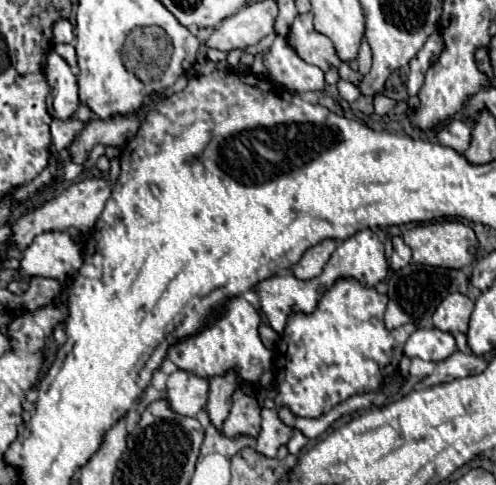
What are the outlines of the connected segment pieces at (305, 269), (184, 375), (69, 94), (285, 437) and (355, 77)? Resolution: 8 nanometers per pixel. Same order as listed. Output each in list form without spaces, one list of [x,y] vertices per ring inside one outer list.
[[[322,240],[320,244],[308,248],[304,252],[304,256],[300,258],[300,262],[292,268],[294,276],[298,280],[310,280],[310,278],[320,276],[324,264],[328,262],[328,258],[330,258],[330,254],[334,250],[336,250],[336,242],[334,240]]]
[[[176,370],[166,384],[170,408],[184,416],[196,416],[208,400],[208,380],[186,370]]]
[[[50,50],[46,56],[44,74],[48,78],[52,92],[54,116],[62,120],[72,120],[74,112],[80,106],[80,100],[78,100],[78,82],[70,66],[66,64],[64,58],[60,58],[54,50]]]
[[[262,408],[262,430],[256,440],[258,452],[274,458],[278,448],[282,444],[288,444],[292,434],[294,434],[294,428],[280,420],[276,408]]]
[[[347,62],[341,63],[338,72],[341,79],[350,81],[357,85],[361,82],[363,78],[363,76],[354,71]]]

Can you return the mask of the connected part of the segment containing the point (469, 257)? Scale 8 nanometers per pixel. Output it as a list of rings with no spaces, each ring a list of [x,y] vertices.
[[[444,220],[444,222],[414,226],[406,230],[402,238],[412,248],[412,260],[416,264],[438,266],[438,268],[454,268],[454,270],[466,268],[476,260],[476,254],[480,248],[474,230],[458,220]]]

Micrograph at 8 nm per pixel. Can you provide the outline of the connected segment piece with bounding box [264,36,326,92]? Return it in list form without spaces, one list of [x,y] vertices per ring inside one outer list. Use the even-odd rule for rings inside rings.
[[[278,36],[270,50],[264,54],[264,66],[270,78],[284,86],[290,92],[308,92],[322,90],[326,86],[324,72],[306,64],[290,44],[286,44],[286,36]]]

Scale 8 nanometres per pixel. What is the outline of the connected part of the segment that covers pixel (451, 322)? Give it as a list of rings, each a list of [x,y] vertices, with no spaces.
[[[454,292],[454,294],[446,296],[440,302],[440,306],[436,308],[434,326],[444,332],[450,332],[450,334],[466,332],[472,310],[474,310],[474,302],[468,296]]]

